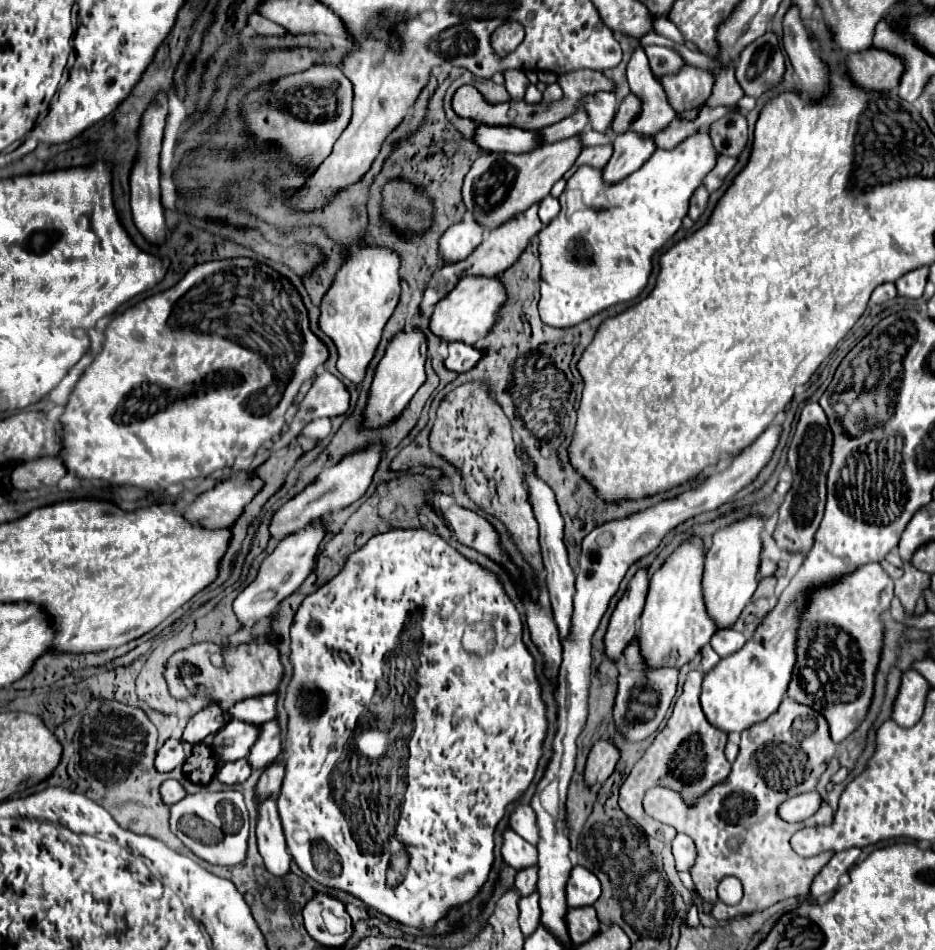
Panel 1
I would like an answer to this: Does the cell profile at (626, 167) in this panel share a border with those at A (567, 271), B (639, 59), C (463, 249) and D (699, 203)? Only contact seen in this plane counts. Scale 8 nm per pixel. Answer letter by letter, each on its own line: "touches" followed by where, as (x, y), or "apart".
A: touches (627, 174)
B: touches (641, 133)
C: apart
D: apart

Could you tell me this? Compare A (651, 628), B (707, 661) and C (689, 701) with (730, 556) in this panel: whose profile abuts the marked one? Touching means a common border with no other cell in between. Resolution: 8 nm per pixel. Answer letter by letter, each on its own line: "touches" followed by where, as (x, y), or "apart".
A: touches (701, 590)
B: apart
C: apart

